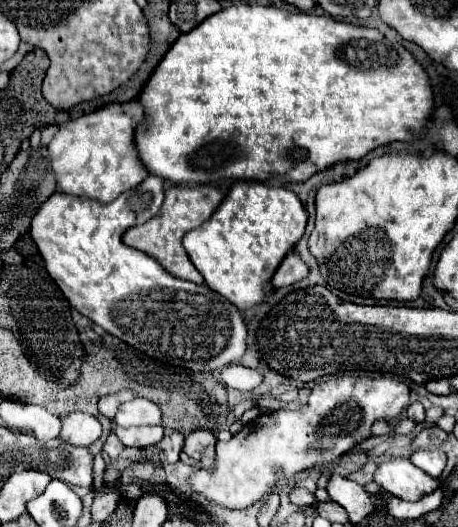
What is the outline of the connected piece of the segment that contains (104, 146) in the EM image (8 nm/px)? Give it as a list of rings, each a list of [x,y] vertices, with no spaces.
[[[129,101],[101,107],[89,115],[61,125],[53,141],[47,145],[49,163],[59,191],[99,203],[111,203],[121,193],[139,185],[149,175],[141,165],[133,145],[133,131],[141,119],[141,103]]]

